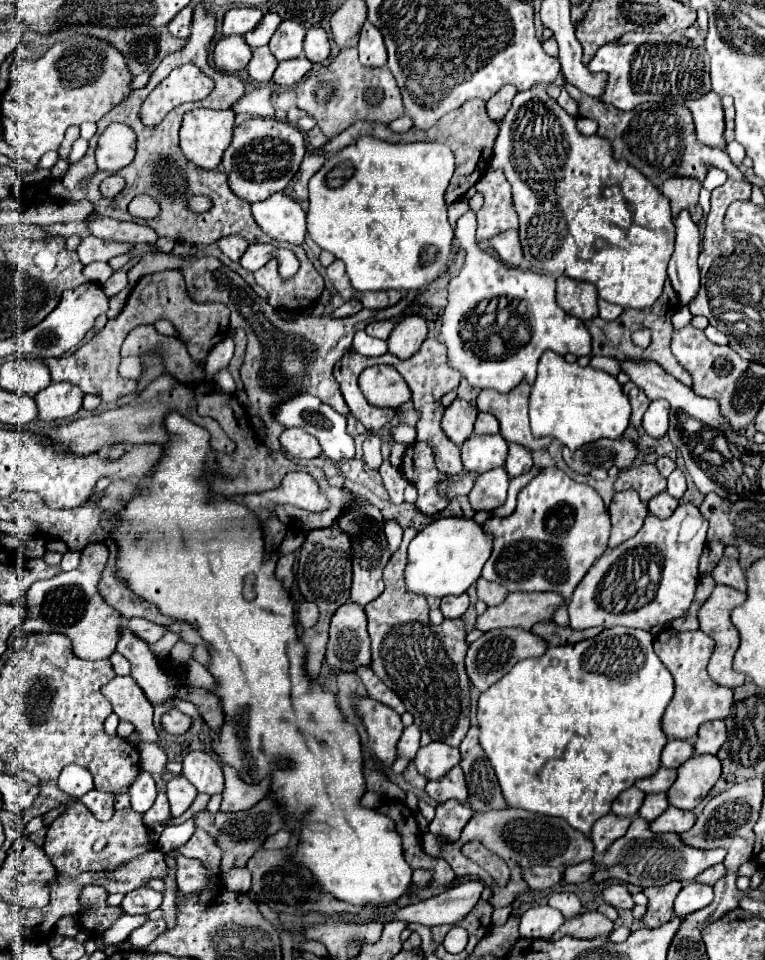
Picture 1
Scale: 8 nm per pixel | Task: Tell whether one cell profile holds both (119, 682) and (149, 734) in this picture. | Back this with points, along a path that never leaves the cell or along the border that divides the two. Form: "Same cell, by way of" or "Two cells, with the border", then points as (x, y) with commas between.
Same cell, by way of (133, 707)

